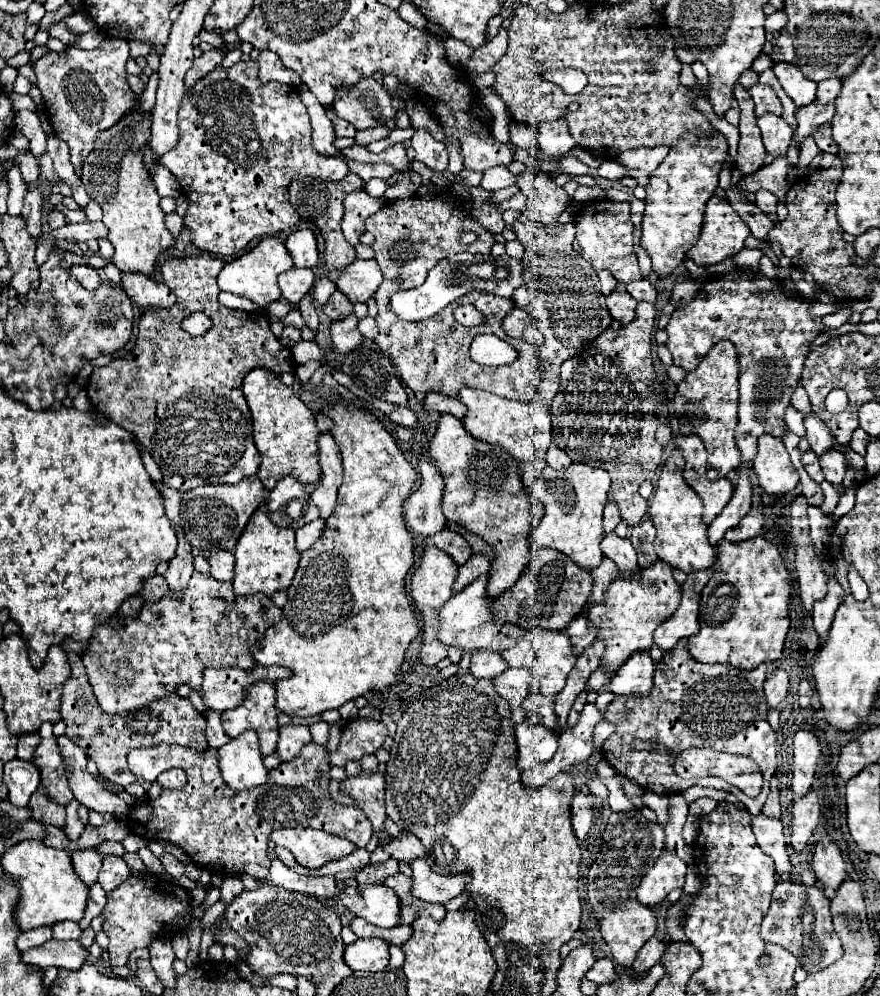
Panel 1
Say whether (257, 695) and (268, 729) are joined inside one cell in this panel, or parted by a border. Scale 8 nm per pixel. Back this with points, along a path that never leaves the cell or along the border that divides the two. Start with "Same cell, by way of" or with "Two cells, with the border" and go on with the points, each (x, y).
Same cell, by way of (265, 725)

